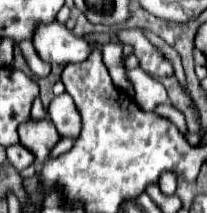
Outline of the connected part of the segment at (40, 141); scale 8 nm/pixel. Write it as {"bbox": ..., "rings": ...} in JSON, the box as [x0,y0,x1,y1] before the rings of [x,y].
{"bbox":[18,119,60,161],"rings":[[[50,119],[22,123],[18,135],[20,135],[20,143],[36,157],[36,161],[46,161],[52,147],[60,141],[60,133],[56,131]]]}

